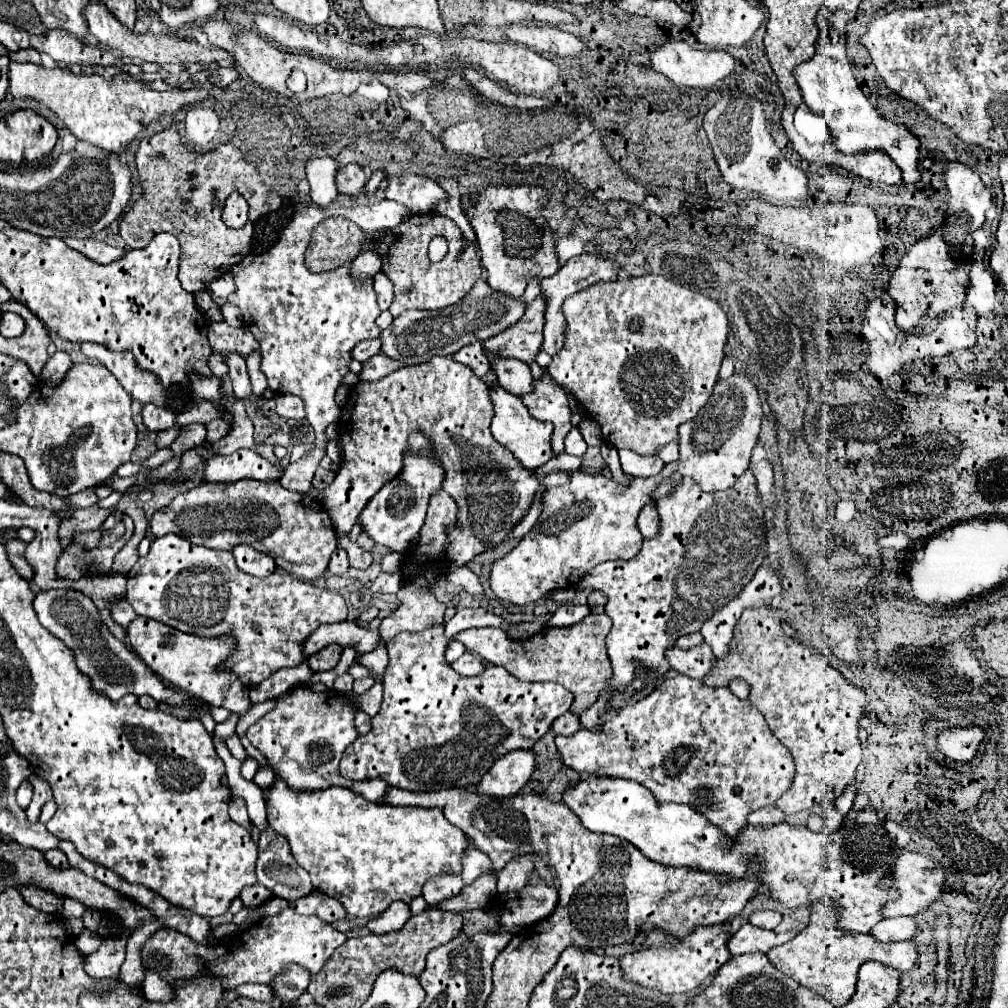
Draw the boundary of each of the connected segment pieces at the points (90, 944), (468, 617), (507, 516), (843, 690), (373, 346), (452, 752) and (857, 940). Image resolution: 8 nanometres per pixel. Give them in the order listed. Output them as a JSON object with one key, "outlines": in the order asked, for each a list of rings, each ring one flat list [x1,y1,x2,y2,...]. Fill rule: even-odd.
{"outlines":[[[84,929,84,933,74,941,74,945,76,945,76,949,80,951,80,955,90,955,90,953,94,953,98,947,100,947,100,943,102,943,102,939,98,937,98,935,88,935,88,931]],[[464,607,458,609,458,613,446,623,446,635,452,639,458,631,472,629,472,627,500,627,508,631,514,623,506,621,502,615,496,615,494,611,482,609,482,607]],[[432,357,426,363,402,367,384,379,364,383,352,387,350,397,340,415,340,443,342,443,342,463,334,481,320,491,320,503,326,507,336,531,340,535,350,533,358,523,362,509,368,501,402,471,404,455,408,453,408,435,412,431,420,431,426,439,432,441,432,453,444,467,444,483,442,489,448,491,458,505,458,521,448,527,448,551,444,557,446,575,472,561,476,555,496,547,504,541,504,537,522,521,538,493,542,491,540,481,532,469,526,469,508,449,500,447,490,433,490,421,494,415,494,407,490,401,490,387,472,373,468,365,456,363,452,357]],[[762,605,758,609,746,609,736,625,730,653,726,659,718,659,718,665,712,669,712,675,704,677,706,685,712,687,728,687,730,679,742,677,750,683,750,703,758,707,758,711,764,715,770,731,778,737,778,741,792,749,794,759,794,785,791,790,785,792,777,801,776,807,782,809,786,815,812,809,814,805,820,805,826,799,836,799,844,793,844,787,856,777,856,769,860,765,860,739,858,739,858,721,864,715,866,697,864,693,850,685,840,671,836,671,832,665,828,665,826,657,808,645,798,643,796,639,788,637,782,627,782,619,772,615,770,605]],[[368,339,368,341,360,341,354,351,352,351,352,357,356,361,368,361,370,357,374,357,376,353,380,353,380,339]],[[430,625,418,633,410,633,410,631,402,631,398,633,396,637,392,637,386,647,388,647,388,667,384,671,384,699,382,699,382,707,380,711,372,717,372,729,368,735,358,735,358,739,354,743,350,743,350,747,344,751,344,757,340,761,340,773,348,779,354,779,354,781,364,781,364,779,372,779,372,777,378,777,378,779,384,779,390,787,399,787,401,789,406,789,409,791,429,791,429,790,439,790,447,787,466,787,466,789,476,789,476,785,480,783,480,779,484,777,484,773,492,767,492,763,506,755,508,751,514,751,514,749,530,749,534,747,534,743,552,727,554,719,558,719,560,715,564,715,570,705,574,703,574,695,564,689,562,685,558,683,526,683,526,681,520,681,516,679,514,675,510,675,506,669,500,669,496,665,490,665,486,667,486,671,482,675,476,675,476,677,462,677,458,675,450,663,446,661,444,657,444,651,448,647,448,637,444,635,444,625]],[[814,903,808,927,802,933,798,933,794,939,790,939,788,943,778,945,772,951,768,951,768,959,784,975,788,975,794,981,802,983,804,987,820,993,832,1005,844,1007,850,1003,850,999,856,991,856,975,858,975,858,969,862,963,874,960,892,965,900,971,908,971,918,959,918,945,914,939,880,943,870,934,844,933,836,927,836,917,834,917,832,907,826,903]]]}

